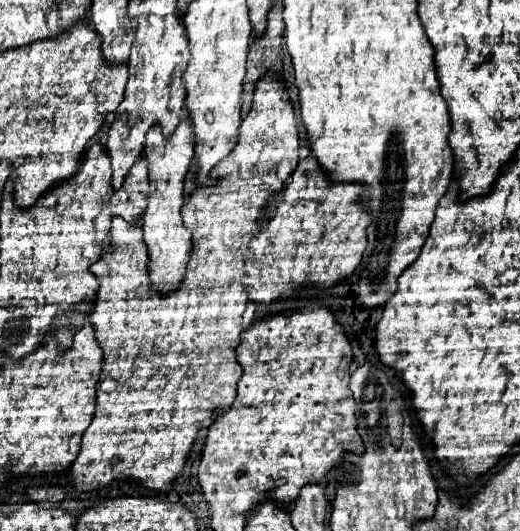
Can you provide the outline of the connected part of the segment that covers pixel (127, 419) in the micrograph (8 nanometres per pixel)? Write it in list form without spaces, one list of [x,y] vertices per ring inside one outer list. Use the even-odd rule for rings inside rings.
[[[273,75],[263,77],[255,87],[253,109],[241,123],[237,147],[211,173],[219,179],[219,185],[195,189],[183,205],[183,221],[191,229],[193,251],[181,289],[169,297],[159,295],[157,299],[147,299],[149,271],[139,221],[127,223],[121,217],[113,217],[113,251],[105,253],[105,257],[91,267],[99,279],[91,325],[95,329],[95,339],[103,349],[101,379],[113,379],[117,387],[97,395],[93,421],[83,433],[81,453],[71,465],[71,485],[75,491],[93,493],[121,481],[137,481],[157,493],[169,491],[173,481],[181,475],[201,423],[213,419],[214,414],[225,411],[235,401],[237,381],[243,373],[235,359],[235,349],[243,331],[241,317],[247,307],[247,291],[241,285],[243,269],[233,269],[233,253],[239,255],[239,251],[244,251],[249,259],[251,237],[257,235],[265,221],[275,213],[277,205],[269,204],[269,197],[283,189],[300,160],[297,122],[285,83],[277,81]]]

